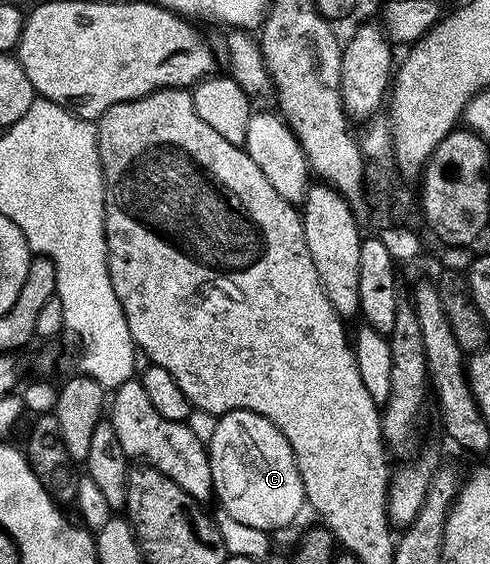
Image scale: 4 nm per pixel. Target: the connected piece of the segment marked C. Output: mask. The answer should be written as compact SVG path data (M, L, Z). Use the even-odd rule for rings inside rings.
M231 411L219 416L216 420L214 437L207 443L210 473L212 474L212 490L219 510L230 513L234 521L242 521L242 525L250 525L265 533L273 533L279 527L292 523L300 510L305 510L304 486L298 473L298 465L294 461L294 453L290 449L290 441L278 433L278 429L266 417L249 411Z

